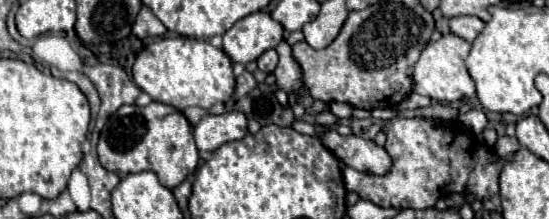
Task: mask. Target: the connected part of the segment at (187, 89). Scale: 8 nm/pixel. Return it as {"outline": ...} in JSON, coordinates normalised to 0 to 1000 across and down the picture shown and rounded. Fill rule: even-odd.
{"outline":[[[301,160],[266,201],[242,288],[242,370],[275,434],[279,461],[304,470],[319,498],[366,489],[384,498],[392,470],[417,461],[428,416],[428,342],[421,269],[404,224],[404,164],[390,164],[390,215],[381,187]]]}

